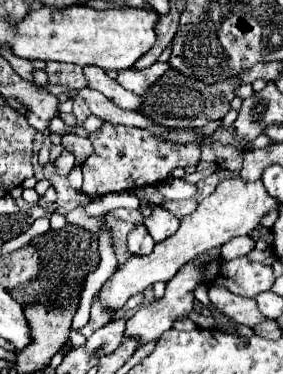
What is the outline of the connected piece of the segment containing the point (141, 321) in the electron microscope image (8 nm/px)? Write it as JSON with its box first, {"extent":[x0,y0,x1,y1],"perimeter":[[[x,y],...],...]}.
{"extent":[125,256,215,346],"perimeter":[[[203,256],[203,260],[197,260],[197,262],[189,262],[189,264],[185,264],[185,266],[179,270],[179,274],[177,274],[173,280],[167,282],[167,290],[165,290],[165,296],[163,296],[161,300],[151,302],[151,304],[139,308],[139,310],[127,320],[125,338],[133,338],[133,340],[137,340],[139,346],[143,346],[143,344],[147,344],[147,342],[157,342],[159,336],[161,336],[163,332],[167,332],[179,316],[187,316],[187,318],[191,318],[191,320],[193,320],[197,326],[201,326],[201,328],[215,326],[215,320],[209,320],[209,318],[201,316],[201,314],[193,312],[193,300],[195,300],[193,290],[195,290],[195,286],[199,284],[199,282],[197,282],[197,270],[201,270],[201,266],[205,264],[207,258],[209,258],[209,256]]]}

